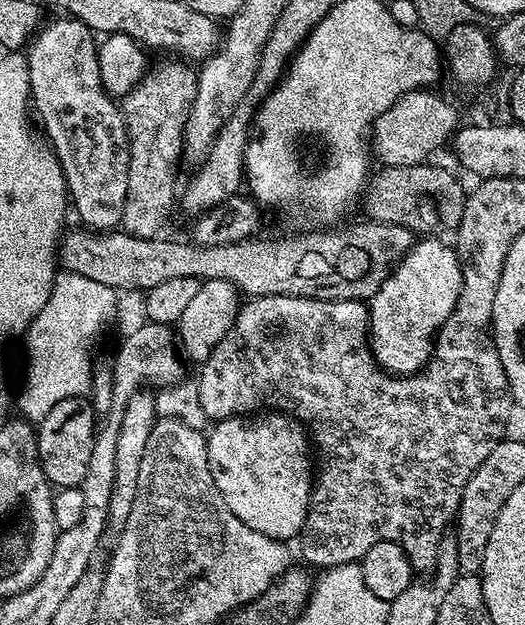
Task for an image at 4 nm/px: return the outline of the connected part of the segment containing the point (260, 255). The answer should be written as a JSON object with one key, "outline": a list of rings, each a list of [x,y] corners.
{"outline":[[[362,221],[363,223],[355,223],[352,227],[347,227],[344,231],[335,231],[339,229],[307,229],[302,233],[304,235],[291,235],[288,239],[263,239],[264,237],[252,237],[242,239],[239,243],[230,243],[229,245],[201,245],[194,241],[186,241],[187,243],[178,243],[175,239],[163,239],[164,237],[156,237],[154,239],[142,239],[141,237],[133,237],[128,235],[122,229],[113,231],[92,231],[90,229],[78,229],[79,231],[68,230],[66,234],[60,238],[59,250],[57,252],[57,263],[63,271],[72,271],[73,273],[81,273],[81,277],[89,277],[89,281],[98,281],[101,285],[109,285],[124,291],[140,291],[146,293],[151,288],[161,285],[161,281],[173,281],[177,277],[193,277],[197,280],[220,279],[221,281],[229,281],[235,288],[238,288],[244,296],[254,297],[260,295],[292,295],[297,298],[313,298],[313,299],[362,299],[370,301],[377,293],[377,289],[381,289],[381,285],[391,276],[391,272],[395,270],[395,266],[403,260],[408,253],[411,252],[413,246],[413,232],[405,229],[401,225],[389,225],[388,223],[373,223],[370,221]]]}

